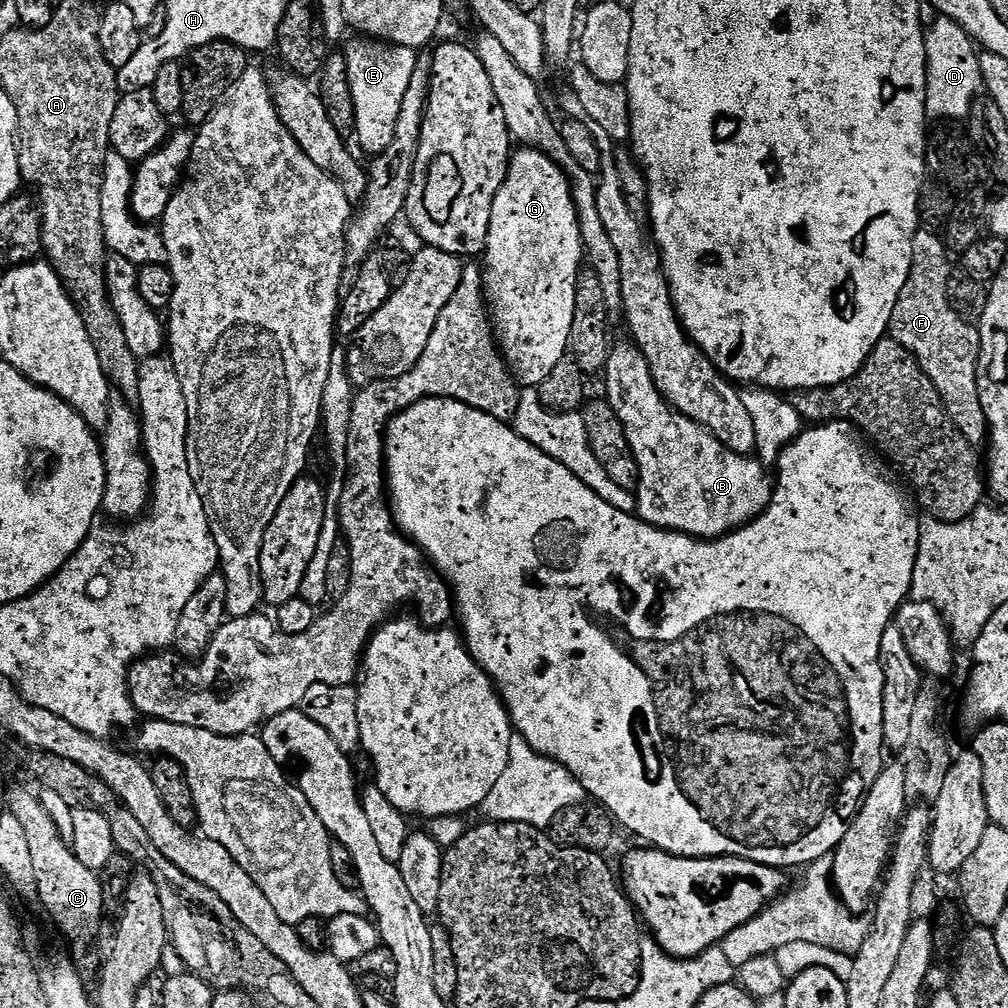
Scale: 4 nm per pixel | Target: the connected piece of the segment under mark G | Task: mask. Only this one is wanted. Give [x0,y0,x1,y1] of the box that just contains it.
[482,146,586,386]

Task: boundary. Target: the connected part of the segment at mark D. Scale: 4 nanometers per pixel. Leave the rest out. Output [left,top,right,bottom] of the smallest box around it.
[924,15,981,117]

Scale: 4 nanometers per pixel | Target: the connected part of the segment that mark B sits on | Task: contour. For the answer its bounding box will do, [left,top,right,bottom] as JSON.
[607,343,774,540]

